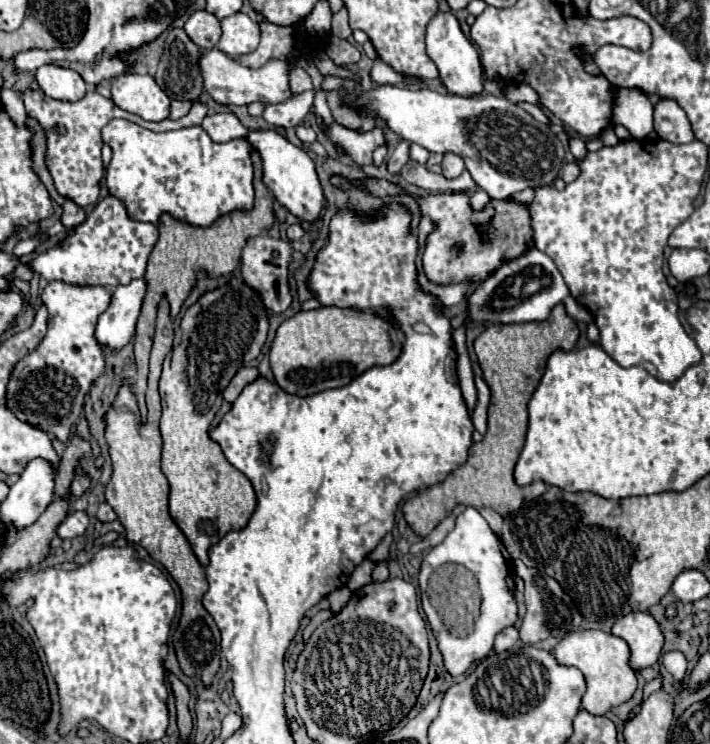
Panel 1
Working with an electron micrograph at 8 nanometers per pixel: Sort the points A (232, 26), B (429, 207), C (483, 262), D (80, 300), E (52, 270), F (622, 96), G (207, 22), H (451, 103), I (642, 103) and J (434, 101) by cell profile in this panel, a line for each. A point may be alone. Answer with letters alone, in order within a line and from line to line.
A
B C
D
E
F I
G
H J

